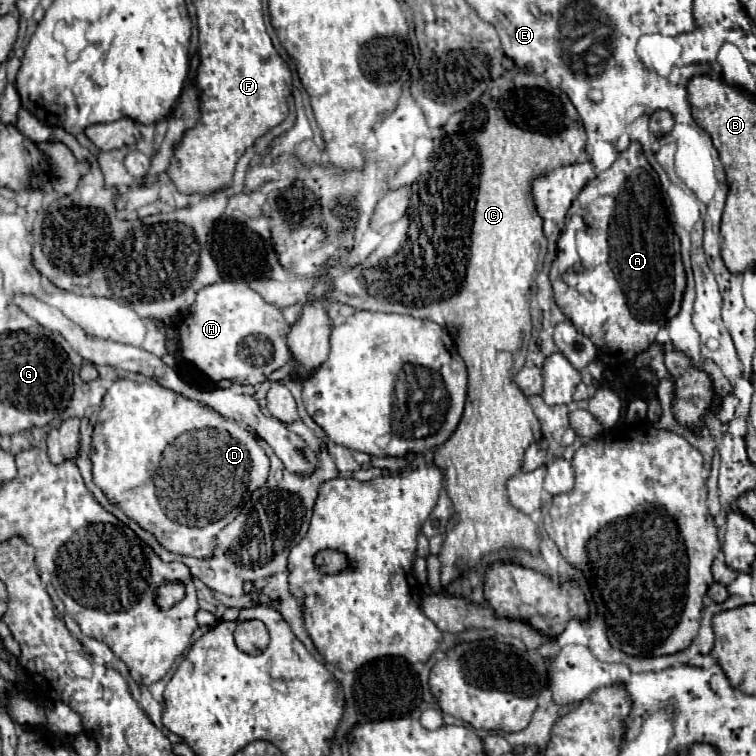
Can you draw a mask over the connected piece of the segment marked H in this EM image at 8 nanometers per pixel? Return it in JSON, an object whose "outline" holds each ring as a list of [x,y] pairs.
{"outline":[[[225,280],[215,282],[213,286],[205,286],[197,292],[197,298],[189,312],[179,322],[179,348],[185,360],[193,362],[205,376],[213,382],[223,378],[231,380],[233,384],[247,384],[259,386],[267,380],[267,376],[289,362],[291,354],[287,348],[287,332],[289,322],[283,318],[281,308],[265,302],[245,280]]]}

